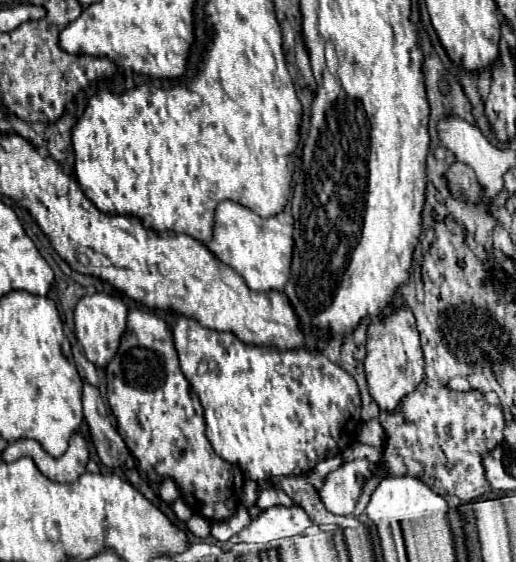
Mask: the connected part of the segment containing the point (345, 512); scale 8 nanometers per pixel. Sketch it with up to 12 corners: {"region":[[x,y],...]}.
{"region":[[343,462],[319,490],[325,508],[351,516],[363,484],[377,464]]}

